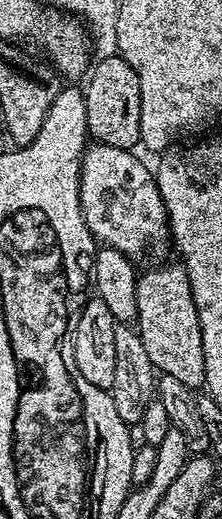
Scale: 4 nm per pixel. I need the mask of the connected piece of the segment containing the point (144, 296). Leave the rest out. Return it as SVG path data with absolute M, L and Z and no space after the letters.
M181 263L162 264L137 277L136 331L148 350L148 358L161 375L177 378L192 390L201 389L206 382L204 338L194 301L194 291L185 267Z

